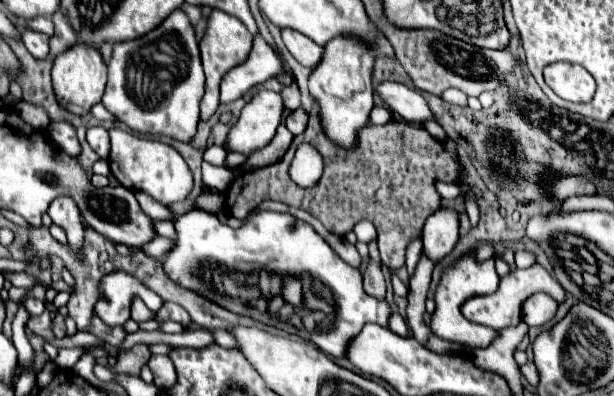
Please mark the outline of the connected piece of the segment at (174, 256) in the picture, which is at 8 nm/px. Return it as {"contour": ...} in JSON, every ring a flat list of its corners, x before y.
{"contour":[[189,210,181,214,175,222,175,240,173,248,165,254,163,260,163,272,173,280,175,284,181,284,187,290,193,290,195,294,201,294,207,298,207,284,197,274,203,262,217,262,225,266,233,266,233,270,244,273,259,272,260,266,269,272,277,274,309,274,313,278,319,278,333,294,335,300,335,322,329,332,307,332,303,328,295,328,289,322,279,322,279,318,261,316,261,322,271,324,283,332,297,334,305,340,311,340,319,350,323,350,327,356,333,358,345,358,349,342,361,332,363,324,375,322,383,328,389,328,389,318,393,314,391,306,385,300,377,300,369,296,363,290,361,272,357,268,351,268,345,264,331,248,329,244,313,230,311,224,297,220,289,214,269,212,269,210,257,210,247,216,247,222,239,228,229,228,217,220,217,216,207,214,203,210]]}

